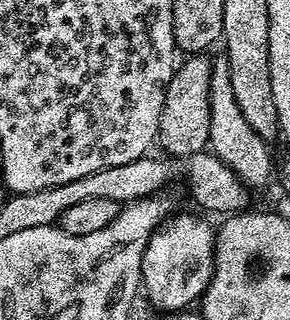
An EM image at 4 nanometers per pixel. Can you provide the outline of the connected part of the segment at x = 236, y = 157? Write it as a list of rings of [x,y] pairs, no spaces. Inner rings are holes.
[[[224,56],[215,57],[212,61],[212,80],[210,81],[210,145],[209,149],[219,158],[224,165],[232,168],[232,172],[246,183],[247,187],[262,186],[272,178],[272,158],[270,162],[270,149],[263,138],[256,132],[252,132],[252,127],[248,125],[248,120],[240,113],[240,107],[236,105],[236,96],[232,93],[232,79],[228,77],[228,60]]]

